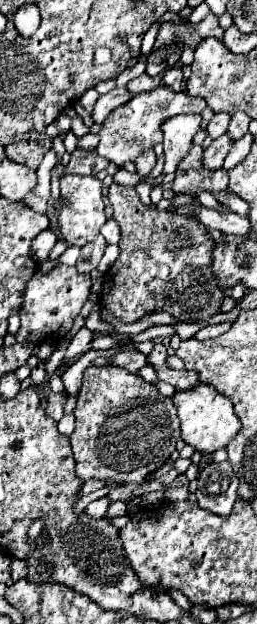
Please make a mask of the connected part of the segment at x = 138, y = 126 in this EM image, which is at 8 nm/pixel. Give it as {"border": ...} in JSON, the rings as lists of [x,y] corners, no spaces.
{"border":[[[157,86],[151,92],[139,92],[135,98],[125,102],[123,106],[115,108],[105,122],[101,124],[99,130],[99,146],[95,148],[95,154],[107,158],[109,162],[123,166],[125,162],[135,162],[141,154],[147,150],[153,150],[159,142],[163,142],[163,132],[161,126],[167,118],[177,116],[177,114],[201,114],[201,110],[207,104],[199,96],[189,96],[187,92],[175,92],[169,86]]]}

